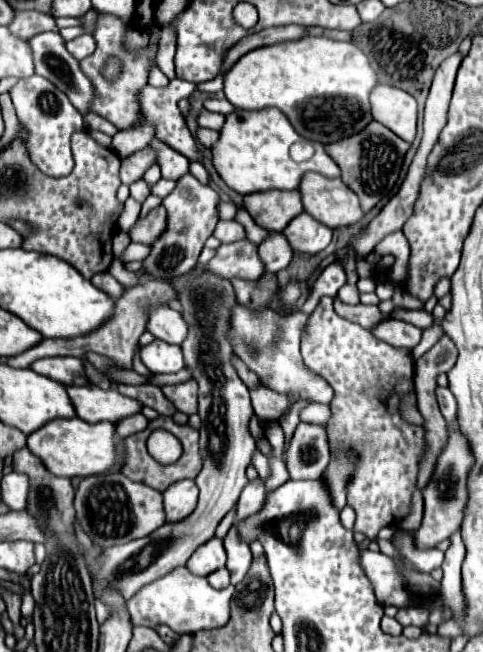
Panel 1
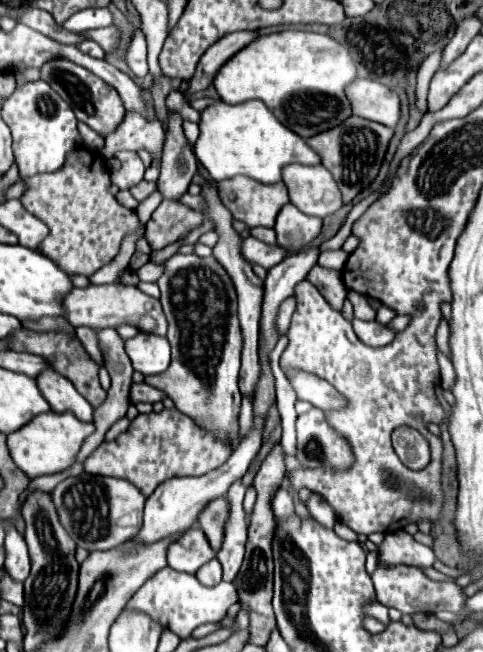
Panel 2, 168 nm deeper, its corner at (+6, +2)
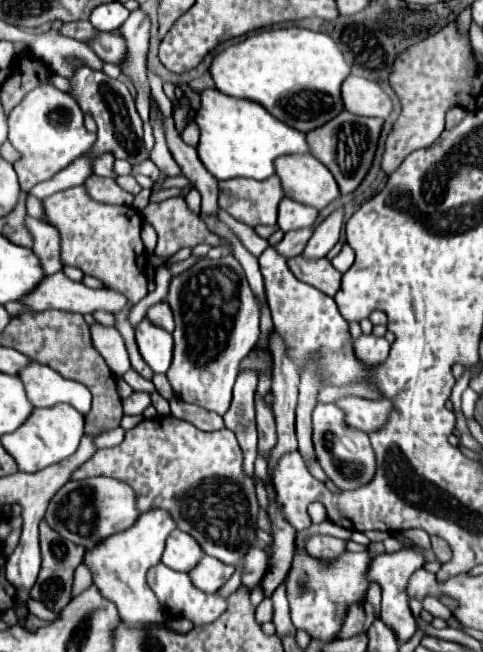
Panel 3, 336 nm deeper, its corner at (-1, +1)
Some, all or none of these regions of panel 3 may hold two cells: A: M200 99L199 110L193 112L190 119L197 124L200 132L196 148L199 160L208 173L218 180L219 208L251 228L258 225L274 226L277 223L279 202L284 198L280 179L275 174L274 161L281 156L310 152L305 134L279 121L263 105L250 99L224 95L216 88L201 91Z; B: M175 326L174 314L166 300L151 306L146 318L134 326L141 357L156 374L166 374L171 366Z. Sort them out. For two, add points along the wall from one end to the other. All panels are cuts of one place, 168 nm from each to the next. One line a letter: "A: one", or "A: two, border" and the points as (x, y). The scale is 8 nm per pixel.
A: two, border (274, 175), (268, 176), (265, 179), (239, 176), (218, 180)
B: two, border (145, 318), (158, 326), (171, 333)

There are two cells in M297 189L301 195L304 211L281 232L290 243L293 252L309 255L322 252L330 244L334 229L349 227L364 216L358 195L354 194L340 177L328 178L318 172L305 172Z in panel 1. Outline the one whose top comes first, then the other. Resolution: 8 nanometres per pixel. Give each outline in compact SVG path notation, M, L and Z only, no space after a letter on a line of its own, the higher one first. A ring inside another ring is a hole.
M305 172L297 189L304 211L333 230L349 227L364 216L358 195L340 177L328 178L318 172Z
M303 211L281 233L290 243L293 252L314 255L328 247L333 229Z

